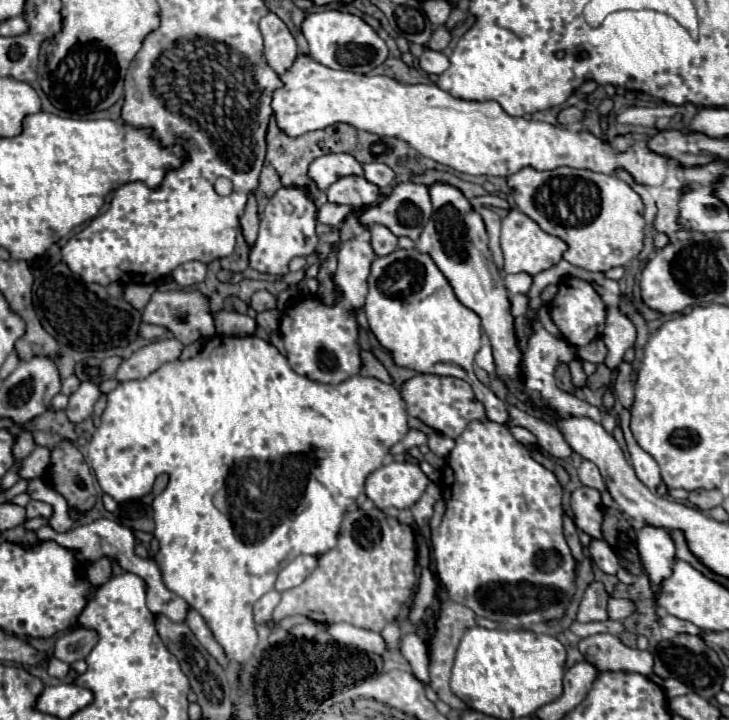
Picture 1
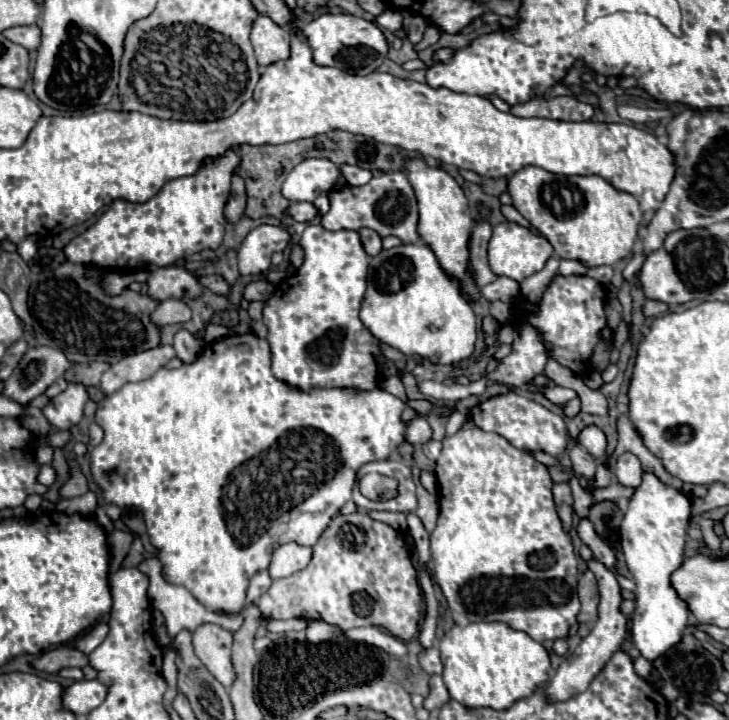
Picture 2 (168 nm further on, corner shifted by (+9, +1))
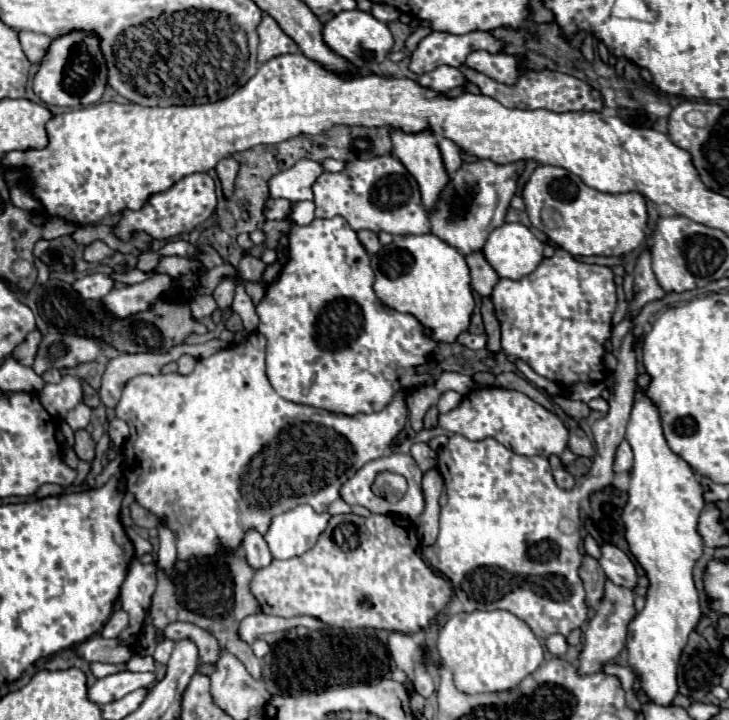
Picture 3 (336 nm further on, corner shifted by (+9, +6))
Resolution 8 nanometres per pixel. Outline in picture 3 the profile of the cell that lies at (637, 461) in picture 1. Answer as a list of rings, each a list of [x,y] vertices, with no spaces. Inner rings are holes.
[[[623,440],[615,454],[615,472],[629,472],[631,466],[633,466],[633,452],[627,440]]]

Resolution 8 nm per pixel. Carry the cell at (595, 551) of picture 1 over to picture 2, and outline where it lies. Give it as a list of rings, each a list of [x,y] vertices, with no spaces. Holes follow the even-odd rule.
[[[589,559],[587,561],[589,571],[593,571],[597,583],[599,583],[599,593],[601,593],[601,603],[599,603],[599,619],[593,625],[591,633],[581,641],[581,645],[569,653],[565,657],[565,661],[557,667],[553,679],[547,683],[545,687],[545,697],[549,703],[555,701],[565,701],[571,699],[573,695],[579,695],[581,691],[585,691],[589,687],[589,683],[595,679],[595,675],[605,667],[605,663],[609,661],[609,657],[621,647],[625,635],[627,635],[627,619],[621,615],[619,611],[619,603],[621,603],[621,587],[615,579],[615,571],[605,567],[599,559]]]

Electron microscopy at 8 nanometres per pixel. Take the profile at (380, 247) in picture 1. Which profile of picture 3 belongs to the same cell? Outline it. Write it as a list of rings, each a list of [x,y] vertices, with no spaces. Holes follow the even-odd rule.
[[[359,230],[359,232],[357,232],[357,238],[359,238],[359,242],[363,244],[363,248],[365,248],[369,254],[375,254],[375,252],[381,248],[377,234],[371,232],[371,230]]]

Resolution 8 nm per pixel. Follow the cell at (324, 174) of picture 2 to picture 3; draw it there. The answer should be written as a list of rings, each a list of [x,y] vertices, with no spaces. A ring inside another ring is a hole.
[[[299,160],[293,168],[269,178],[269,194],[271,198],[285,198],[289,202],[313,200],[311,184],[321,172],[323,168],[319,162]]]

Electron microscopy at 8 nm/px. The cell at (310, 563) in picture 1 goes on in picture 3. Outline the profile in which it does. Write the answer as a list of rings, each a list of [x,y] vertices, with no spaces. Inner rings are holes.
[[[295,506],[273,518],[265,532],[265,542],[269,544],[273,558],[285,560],[311,550],[319,534],[325,530],[327,520],[327,512],[319,514],[311,506]]]

